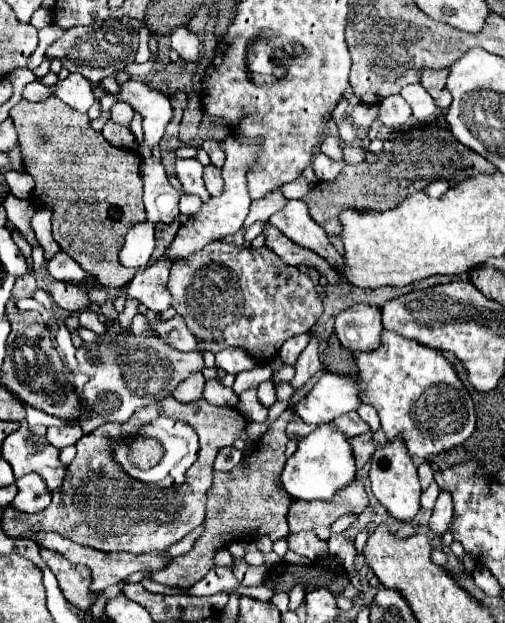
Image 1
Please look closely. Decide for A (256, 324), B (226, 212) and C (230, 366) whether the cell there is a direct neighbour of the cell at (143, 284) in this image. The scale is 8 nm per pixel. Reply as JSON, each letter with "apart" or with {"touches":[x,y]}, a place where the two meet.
{"A":{"touches":[167,286]},"B":{"touches":[167,260]},"C":"apart"}

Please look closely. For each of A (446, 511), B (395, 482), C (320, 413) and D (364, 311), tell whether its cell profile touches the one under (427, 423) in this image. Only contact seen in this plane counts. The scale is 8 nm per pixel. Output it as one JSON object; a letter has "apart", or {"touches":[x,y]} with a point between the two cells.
{"A":"apart","B":{"touches":[404,445]},"C":{"touches":[360,389]},"D":{"touches":[373,348]}}

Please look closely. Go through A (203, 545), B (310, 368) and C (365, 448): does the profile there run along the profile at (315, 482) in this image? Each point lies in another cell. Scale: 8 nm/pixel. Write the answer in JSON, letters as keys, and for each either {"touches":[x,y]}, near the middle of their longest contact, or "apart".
{"A":{"touches":[279,482]},"B":"apart","C":{"touches":[352,454]}}

